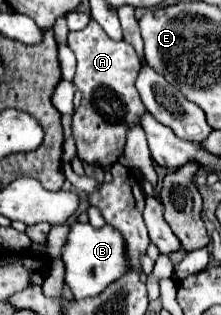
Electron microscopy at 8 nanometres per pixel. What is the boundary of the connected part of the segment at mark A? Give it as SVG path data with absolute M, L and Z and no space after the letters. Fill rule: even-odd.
M93 19L85 29L71 31L67 45L77 57L77 73L73 77L73 85L83 95L79 111L73 115L77 157L97 167L113 165L123 153L127 125L137 123L145 111L143 101L135 89L135 77L139 73L137 53L125 41L109 39Z

